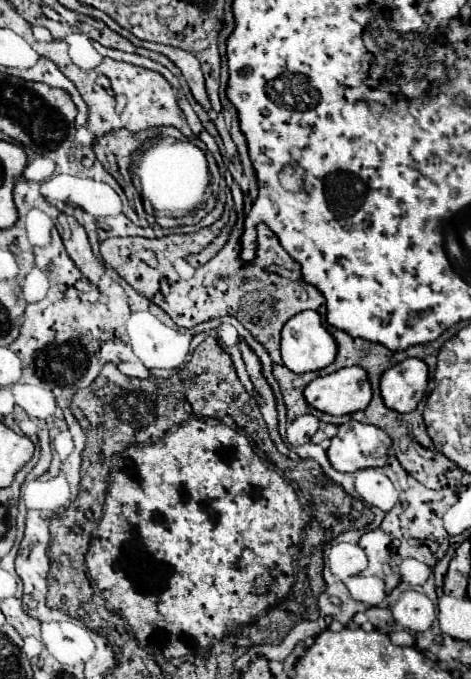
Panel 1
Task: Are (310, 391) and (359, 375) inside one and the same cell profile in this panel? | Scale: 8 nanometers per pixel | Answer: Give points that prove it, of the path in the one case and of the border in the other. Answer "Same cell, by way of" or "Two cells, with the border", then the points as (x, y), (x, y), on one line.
Same cell, by way of (334, 381)

